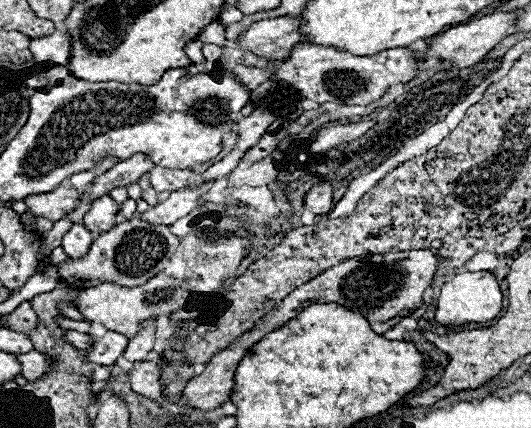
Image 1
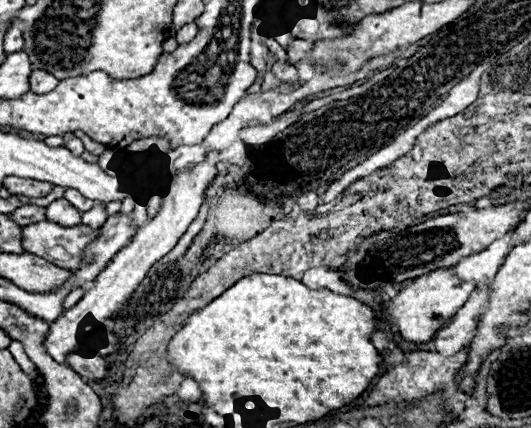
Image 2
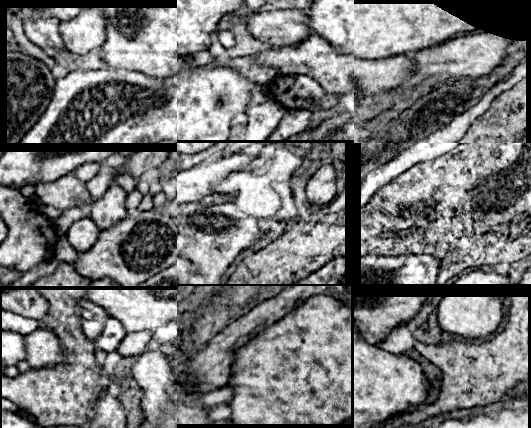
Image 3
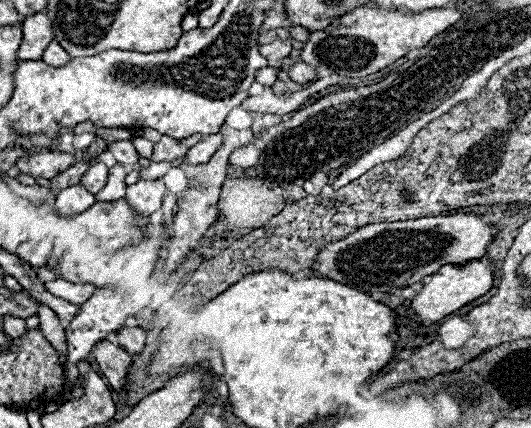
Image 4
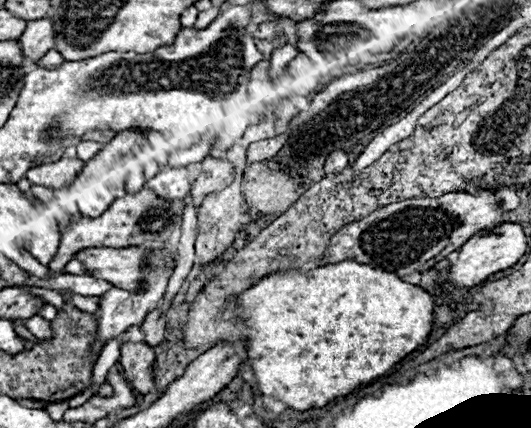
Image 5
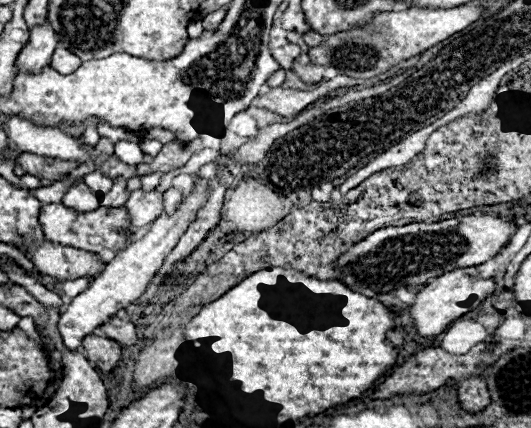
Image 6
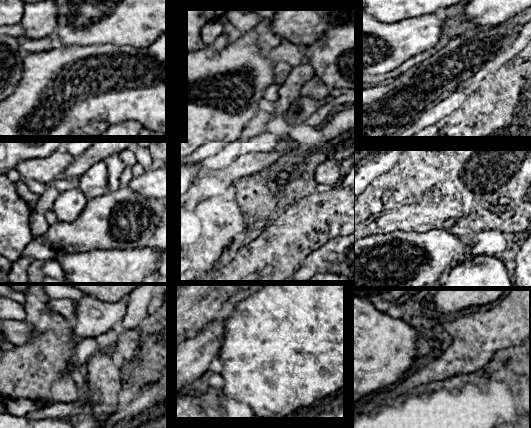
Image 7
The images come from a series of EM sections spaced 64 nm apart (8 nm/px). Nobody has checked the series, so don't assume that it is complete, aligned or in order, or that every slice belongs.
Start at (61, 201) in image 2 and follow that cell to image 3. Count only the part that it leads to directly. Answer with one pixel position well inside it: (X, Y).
(83, 234)

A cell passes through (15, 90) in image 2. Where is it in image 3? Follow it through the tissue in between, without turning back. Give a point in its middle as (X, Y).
(86, 34)

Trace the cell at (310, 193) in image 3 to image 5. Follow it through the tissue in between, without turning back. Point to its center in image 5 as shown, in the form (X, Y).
(335, 164)

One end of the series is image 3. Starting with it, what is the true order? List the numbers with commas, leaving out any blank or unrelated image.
3, 1, 7, 5, 4, 6, 2

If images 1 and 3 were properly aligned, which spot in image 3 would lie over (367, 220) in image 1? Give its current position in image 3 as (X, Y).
(380, 218)

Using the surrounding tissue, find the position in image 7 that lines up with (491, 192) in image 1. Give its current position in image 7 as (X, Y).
(500, 175)

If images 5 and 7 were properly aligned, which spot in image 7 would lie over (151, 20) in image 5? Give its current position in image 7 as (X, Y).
(148, 15)

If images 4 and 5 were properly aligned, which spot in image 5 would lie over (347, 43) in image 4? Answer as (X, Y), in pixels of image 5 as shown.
(345, 32)

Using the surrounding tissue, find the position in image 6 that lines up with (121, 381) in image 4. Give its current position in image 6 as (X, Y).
(114, 377)

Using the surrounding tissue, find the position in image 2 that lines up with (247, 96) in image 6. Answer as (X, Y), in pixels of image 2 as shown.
(226, 107)

